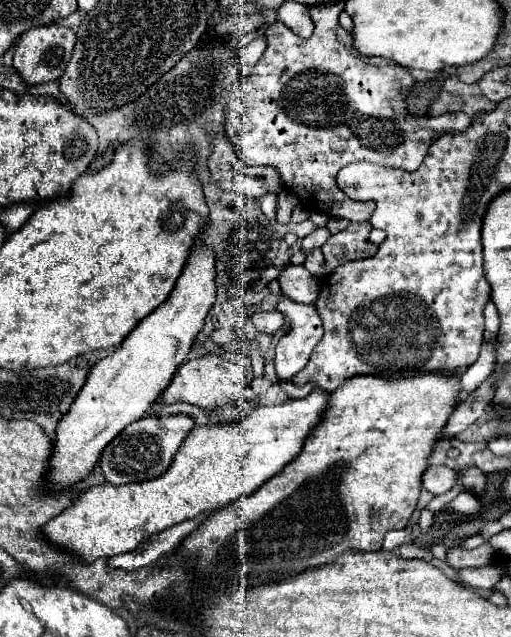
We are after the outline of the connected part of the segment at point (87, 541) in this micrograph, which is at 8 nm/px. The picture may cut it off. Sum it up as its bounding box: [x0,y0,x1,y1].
[42,387,330,563]

